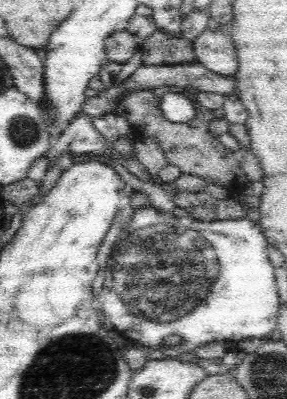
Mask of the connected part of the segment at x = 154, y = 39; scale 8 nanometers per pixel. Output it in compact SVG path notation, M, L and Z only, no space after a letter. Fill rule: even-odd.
M156 30L151 36L141 39L143 65L177 65L193 64L196 61L192 44L179 37L171 39L161 30Z

